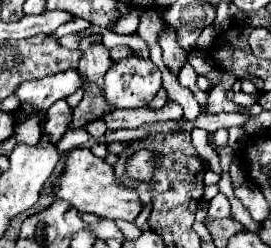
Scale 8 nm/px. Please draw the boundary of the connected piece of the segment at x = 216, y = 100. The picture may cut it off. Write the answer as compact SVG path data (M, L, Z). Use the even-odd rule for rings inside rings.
M223 74L221 82L217 84L217 88L211 90L209 96L207 96L205 108L209 108L209 112L217 114L217 112L237 112L237 110L241 110L241 106L237 106L237 104L233 104L231 100L227 100L227 92L229 92L229 88L233 86L233 82L235 82L233 76Z

